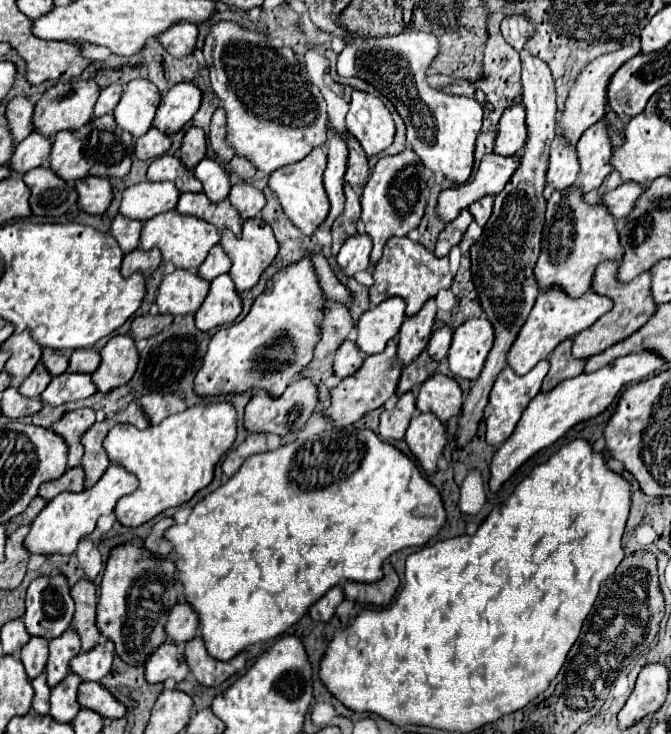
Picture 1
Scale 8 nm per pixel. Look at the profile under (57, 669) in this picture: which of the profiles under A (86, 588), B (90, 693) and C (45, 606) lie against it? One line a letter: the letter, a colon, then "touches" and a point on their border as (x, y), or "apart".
A: touches (78, 637)
B: apart
C: touches (60, 635)

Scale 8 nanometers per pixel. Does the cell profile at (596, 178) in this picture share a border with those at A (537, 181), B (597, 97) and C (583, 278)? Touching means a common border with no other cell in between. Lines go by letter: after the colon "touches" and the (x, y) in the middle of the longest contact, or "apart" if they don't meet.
A: apart
B: touches (588, 127)
C: touches (580, 189)

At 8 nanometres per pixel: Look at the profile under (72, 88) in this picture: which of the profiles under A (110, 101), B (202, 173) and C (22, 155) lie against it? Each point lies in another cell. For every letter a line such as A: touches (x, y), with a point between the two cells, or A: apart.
A: touches (95, 103)
B: apart
C: touches (42, 134)

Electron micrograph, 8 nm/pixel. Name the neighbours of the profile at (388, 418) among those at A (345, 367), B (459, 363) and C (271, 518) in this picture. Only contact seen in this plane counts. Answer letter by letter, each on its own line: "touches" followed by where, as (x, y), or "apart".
A: apart
B: apart
C: touches (383, 438)

